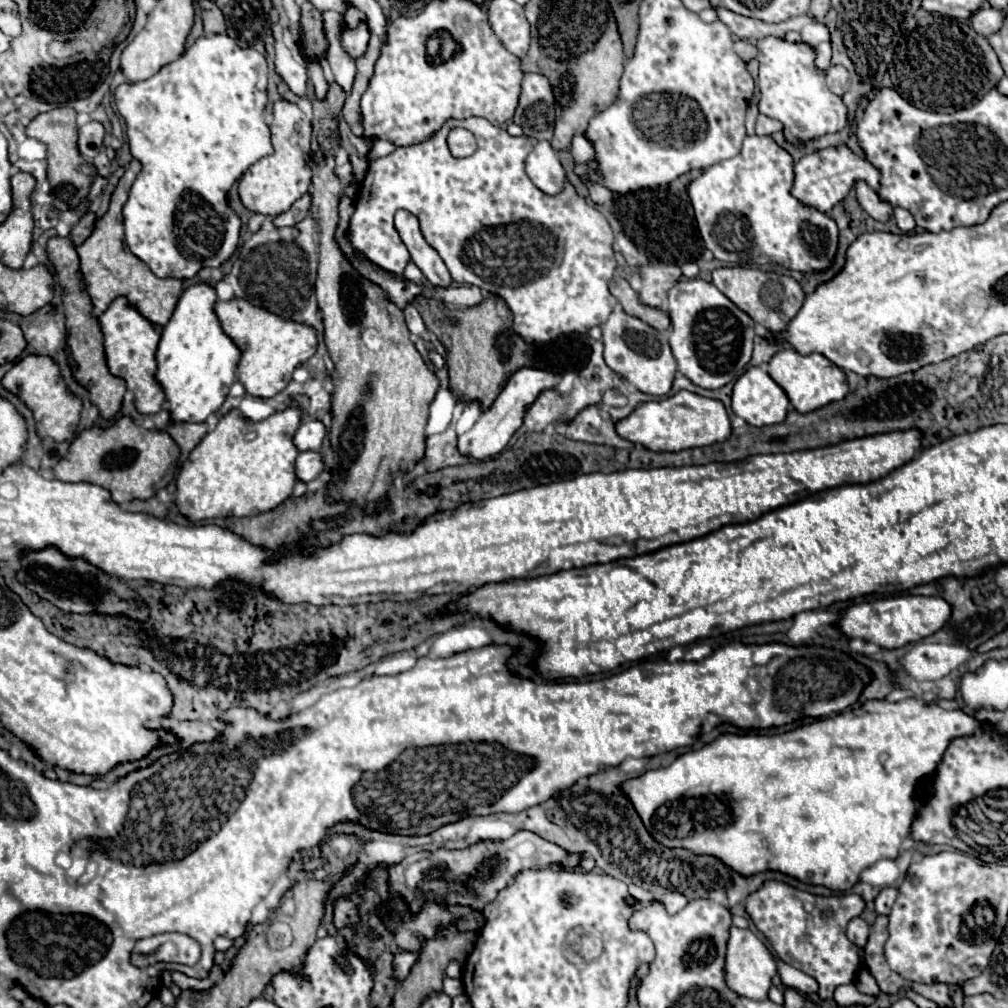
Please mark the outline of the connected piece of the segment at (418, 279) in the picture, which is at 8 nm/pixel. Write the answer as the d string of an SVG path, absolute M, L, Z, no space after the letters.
M408 262L408 264L406 264L404 276L406 276L406 280L410 280L410 282L416 282L416 284L422 284L422 282L424 282L424 276L422 276L420 268L418 268L414 262Z

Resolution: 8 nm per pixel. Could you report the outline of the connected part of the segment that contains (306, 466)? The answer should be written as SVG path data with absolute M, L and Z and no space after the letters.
M308 450L308 452L300 452L296 458L296 478L310 482L320 474L320 468L324 468L324 460L320 452Z

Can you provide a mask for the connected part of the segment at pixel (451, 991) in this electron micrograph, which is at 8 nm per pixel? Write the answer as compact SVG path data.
M444 978L444 992L448 994L448 996L458 996L458 994L462 994L464 992L463 984L459 979L456 978Z

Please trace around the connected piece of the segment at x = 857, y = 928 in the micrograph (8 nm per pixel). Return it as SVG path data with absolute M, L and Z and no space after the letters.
M860 916L850 920L848 930L846 930L846 936L848 936L850 942L854 942L858 948L864 948L866 940L868 940L868 934L870 934L870 926Z

